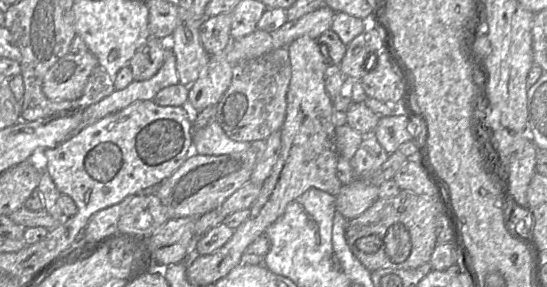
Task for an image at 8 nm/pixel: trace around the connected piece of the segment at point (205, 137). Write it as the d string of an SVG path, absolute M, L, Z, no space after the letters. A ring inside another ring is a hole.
M218 122L193 130L192 152L200 155L225 155L245 151L251 143L229 138Z

